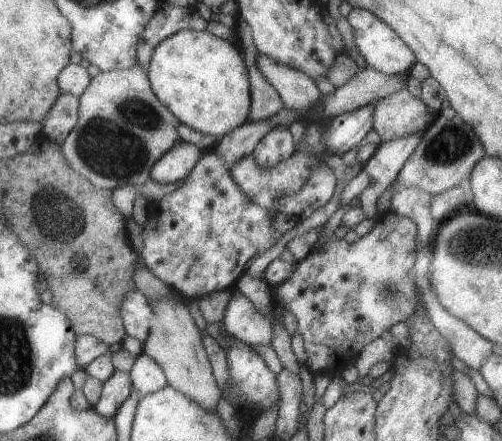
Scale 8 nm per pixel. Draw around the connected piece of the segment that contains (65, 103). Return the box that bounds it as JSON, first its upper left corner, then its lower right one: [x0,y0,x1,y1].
[41,93,78,145]

